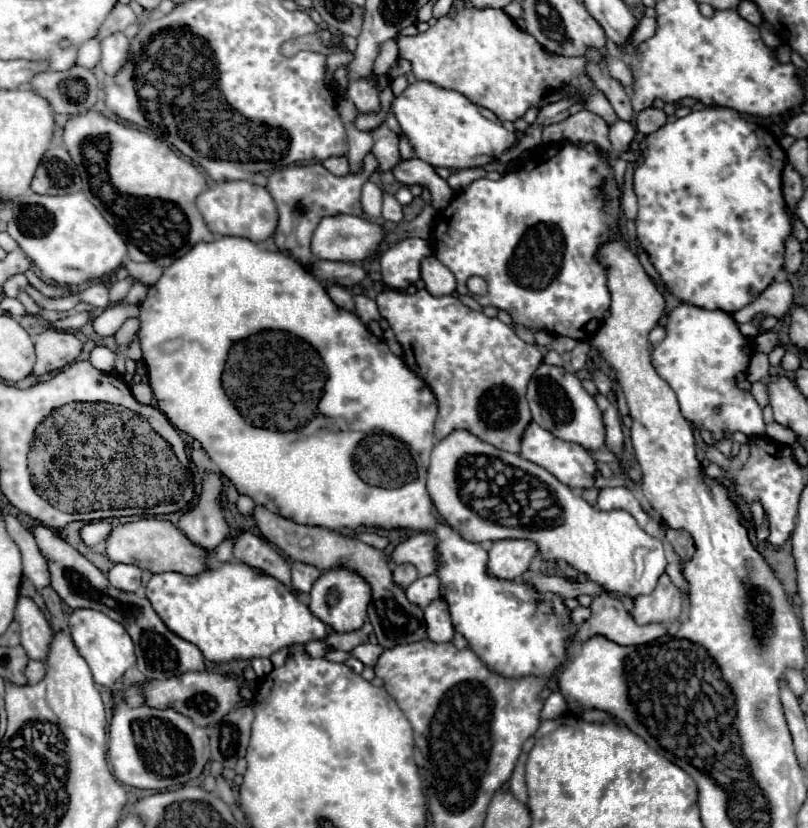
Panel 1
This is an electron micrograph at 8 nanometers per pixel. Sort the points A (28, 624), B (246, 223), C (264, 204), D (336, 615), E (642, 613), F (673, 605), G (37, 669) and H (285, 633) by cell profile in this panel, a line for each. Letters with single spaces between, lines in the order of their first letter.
A
B C
D
E F
G
H

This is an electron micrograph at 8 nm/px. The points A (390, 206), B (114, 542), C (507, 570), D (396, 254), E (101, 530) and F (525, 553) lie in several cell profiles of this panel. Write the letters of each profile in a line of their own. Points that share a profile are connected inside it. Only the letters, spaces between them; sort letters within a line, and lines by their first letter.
A
B
C F
D
E

